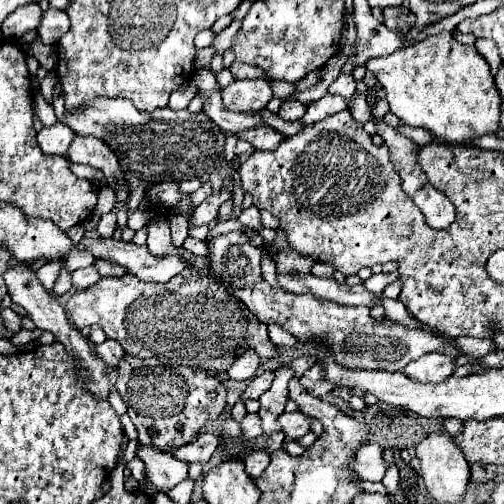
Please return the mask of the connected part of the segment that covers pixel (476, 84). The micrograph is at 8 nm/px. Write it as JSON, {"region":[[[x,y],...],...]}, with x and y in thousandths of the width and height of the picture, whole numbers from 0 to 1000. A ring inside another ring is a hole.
{"region":[[[891,63],[859,67],[839,83],[784,99],[772,111],[736,115],[728,123],[728,139],[736,139],[748,151],[748,159],[768,183],[768,202],[776,210],[776,222],[800,246],[843,254],[883,286],[935,286],[942,274],[954,274],[962,266],[982,266],[990,258],[994,187],[982,175],[982,159],[974,151],[966,119],[942,99],[942,91],[911,87]]]}

